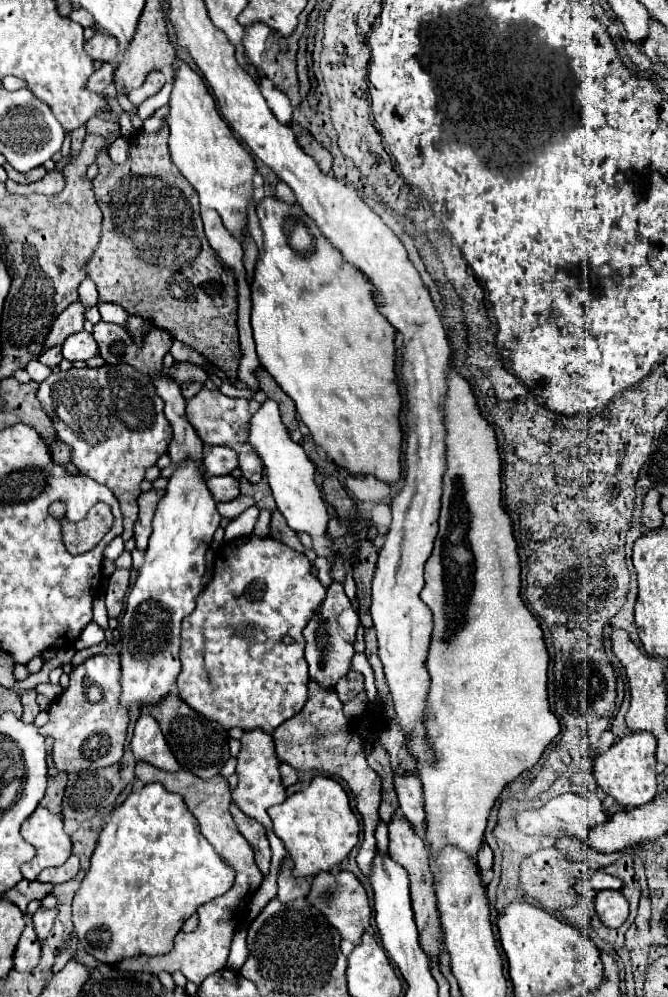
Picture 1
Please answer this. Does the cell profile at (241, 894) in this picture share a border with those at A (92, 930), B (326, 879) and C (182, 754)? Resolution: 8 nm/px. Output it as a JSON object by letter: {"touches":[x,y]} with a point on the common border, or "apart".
{"A":{"touches":[202,836]},"B":"apart","C":{"touches":[198,776]}}

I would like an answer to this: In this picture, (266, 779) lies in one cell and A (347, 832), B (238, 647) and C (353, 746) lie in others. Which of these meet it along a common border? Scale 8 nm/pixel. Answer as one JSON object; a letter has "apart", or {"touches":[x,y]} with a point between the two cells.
{"A":{"touches":[271,806]},"B":{"touches":[260,728]},"C":{"touches":[275,748]}}

